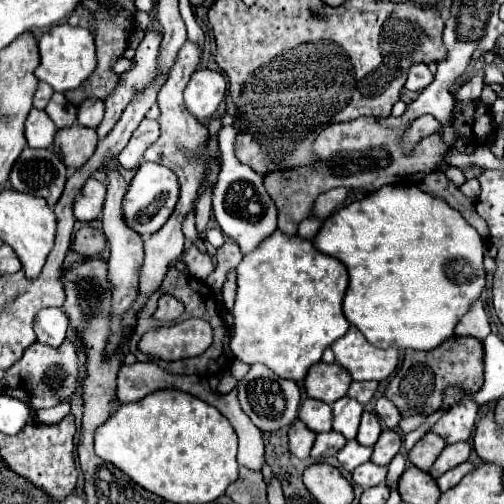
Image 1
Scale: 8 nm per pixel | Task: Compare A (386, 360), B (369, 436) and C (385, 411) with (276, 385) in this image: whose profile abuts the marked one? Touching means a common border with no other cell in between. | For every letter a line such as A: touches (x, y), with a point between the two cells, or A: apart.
A: apart
B: apart
C: apart

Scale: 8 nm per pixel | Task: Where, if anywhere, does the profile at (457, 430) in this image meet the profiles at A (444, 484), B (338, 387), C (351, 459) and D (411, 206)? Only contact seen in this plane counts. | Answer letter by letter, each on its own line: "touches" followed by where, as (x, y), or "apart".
A: apart
B: apart
C: apart
D: apart

